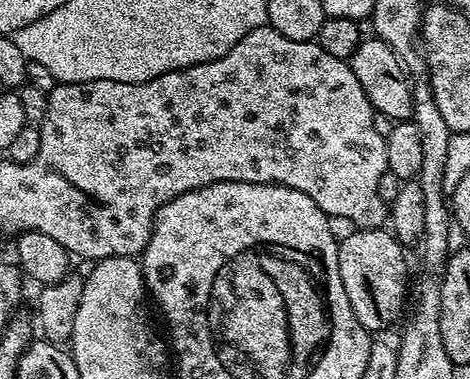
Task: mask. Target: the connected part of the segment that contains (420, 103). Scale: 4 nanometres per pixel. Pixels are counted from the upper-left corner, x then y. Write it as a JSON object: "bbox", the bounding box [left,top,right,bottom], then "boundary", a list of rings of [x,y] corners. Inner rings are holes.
{"bbox":[411,79,452,273],"boundary":[[[422,79],[413,83],[411,87],[415,102],[413,121],[418,123],[423,141],[423,163],[418,181],[424,194],[424,234],[420,243],[422,249],[422,260],[430,272],[438,273],[449,261],[450,255],[450,226],[452,230],[452,212],[443,192],[443,174],[445,157],[448,156],[448,140],[452,131],[444,124],[440,110],[437,108],[432,96],[429,81]]]}

